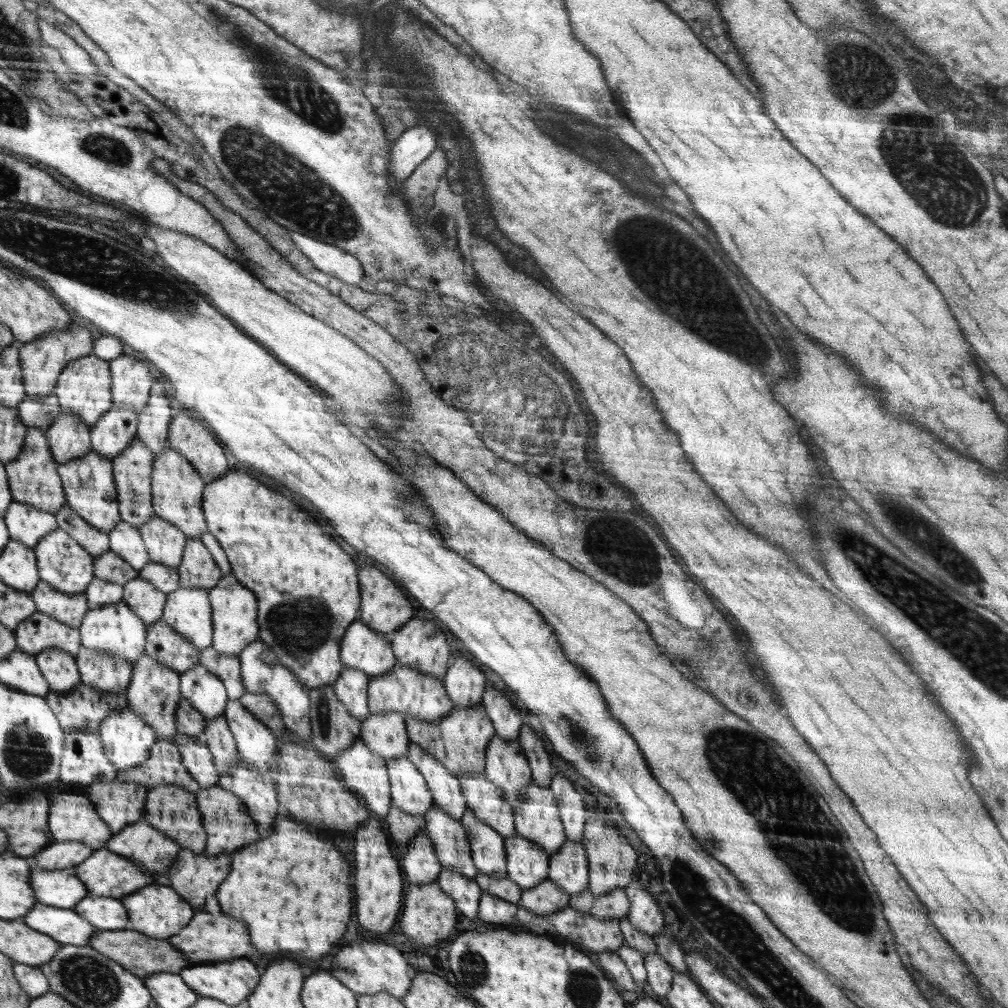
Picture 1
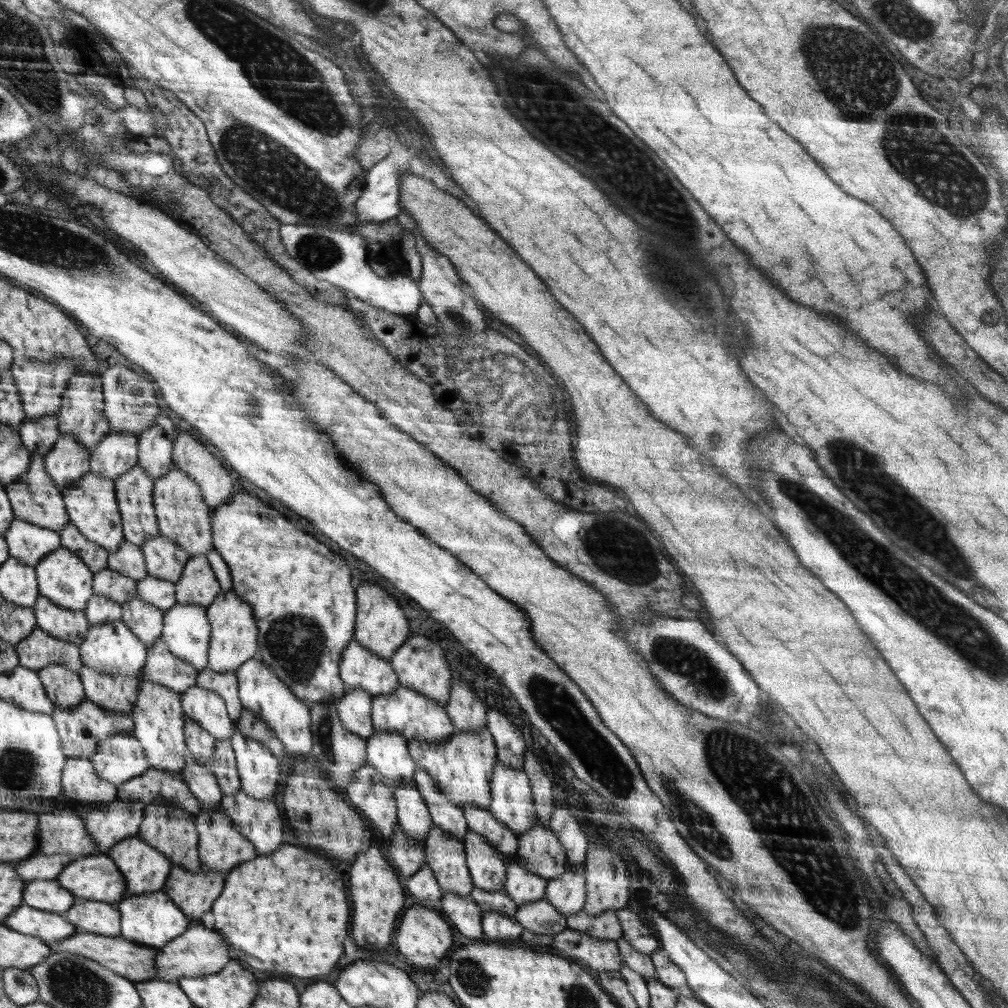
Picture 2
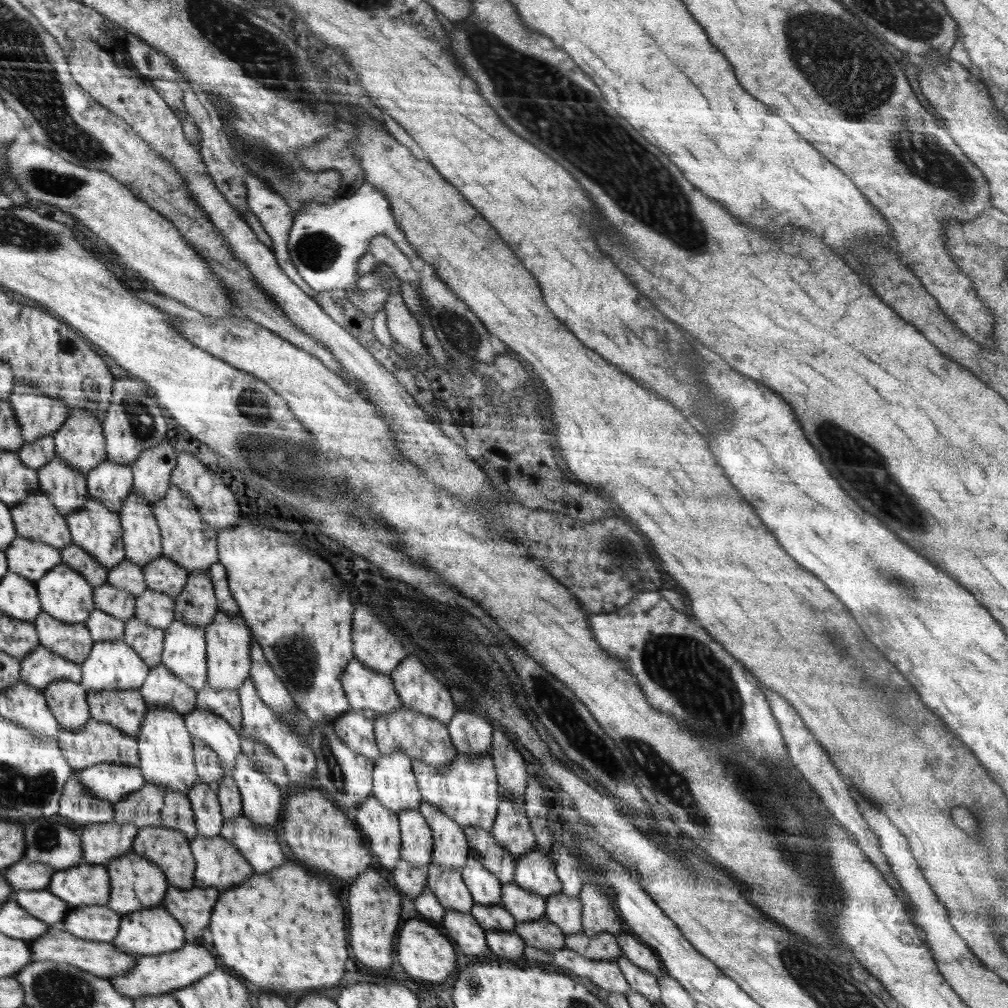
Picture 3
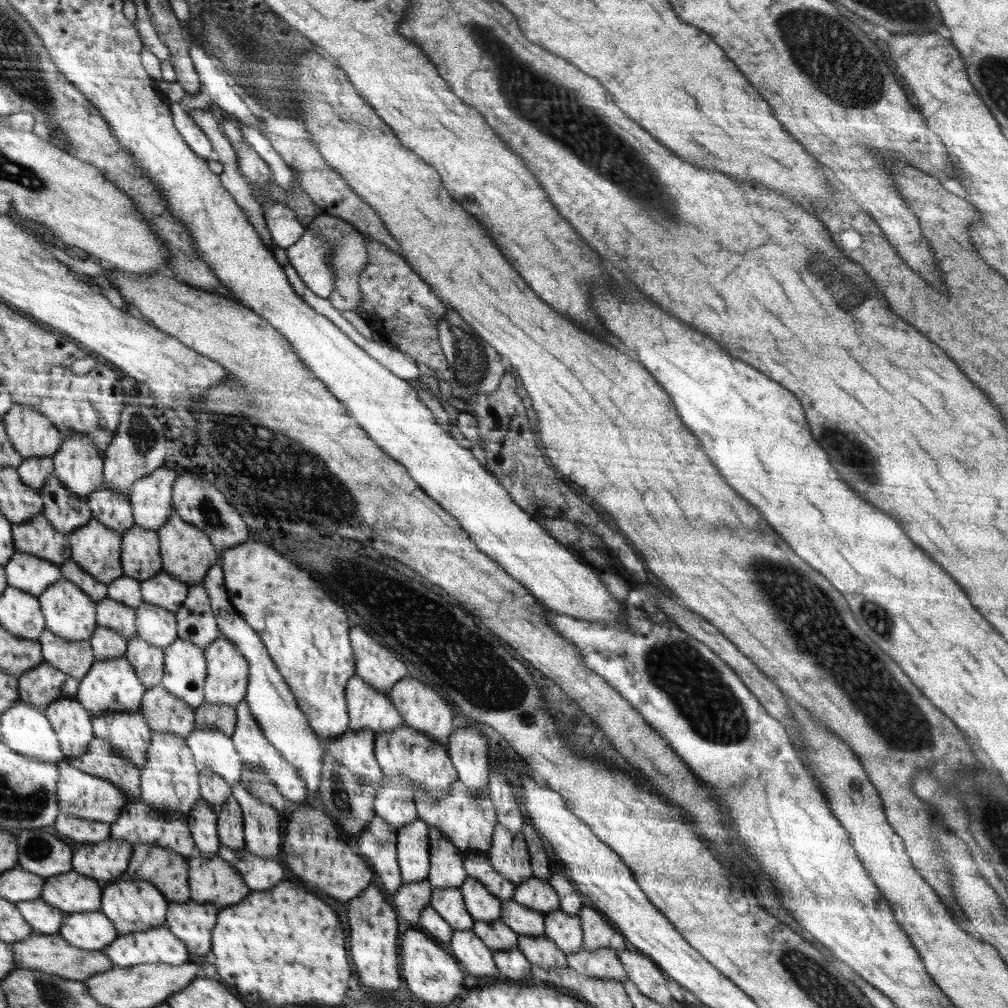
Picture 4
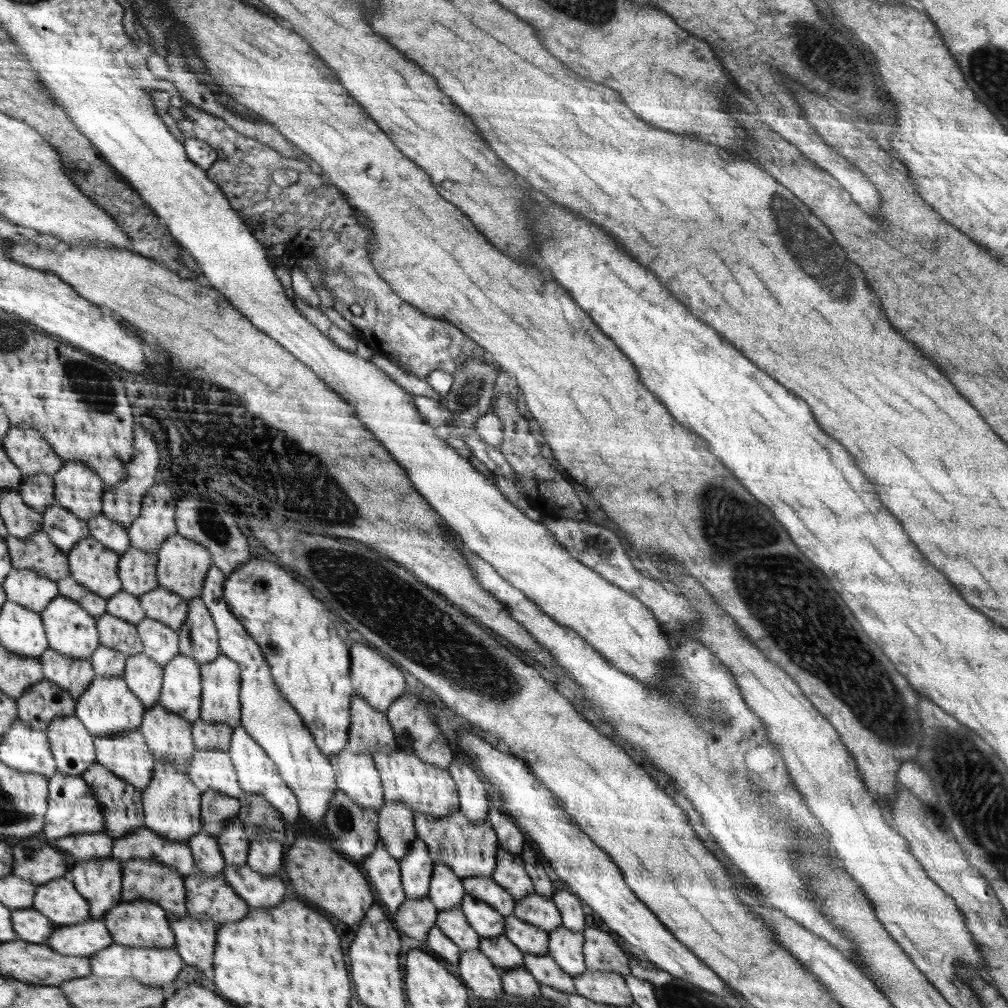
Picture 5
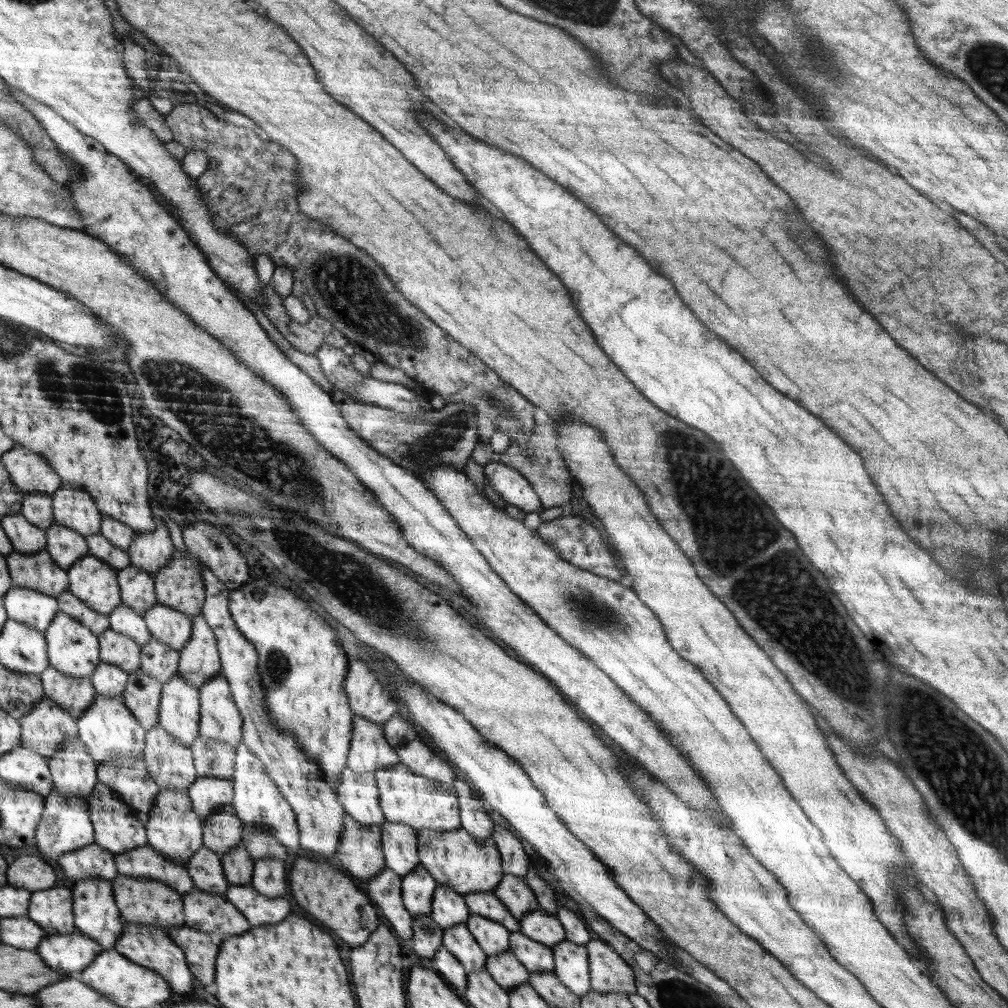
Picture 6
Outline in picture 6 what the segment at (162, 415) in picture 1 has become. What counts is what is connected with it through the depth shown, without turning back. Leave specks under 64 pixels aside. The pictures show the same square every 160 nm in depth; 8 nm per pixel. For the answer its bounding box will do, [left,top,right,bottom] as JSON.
[128,513,174,576]

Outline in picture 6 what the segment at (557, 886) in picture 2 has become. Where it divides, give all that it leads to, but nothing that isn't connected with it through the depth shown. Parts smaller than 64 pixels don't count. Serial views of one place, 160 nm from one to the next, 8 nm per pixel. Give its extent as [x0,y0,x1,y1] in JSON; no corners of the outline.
[553,939,591,999]

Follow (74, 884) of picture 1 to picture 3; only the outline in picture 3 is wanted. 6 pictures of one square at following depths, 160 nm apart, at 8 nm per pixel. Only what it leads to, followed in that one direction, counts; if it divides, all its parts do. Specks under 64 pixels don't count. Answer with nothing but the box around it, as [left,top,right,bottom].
[13,888,70,926]

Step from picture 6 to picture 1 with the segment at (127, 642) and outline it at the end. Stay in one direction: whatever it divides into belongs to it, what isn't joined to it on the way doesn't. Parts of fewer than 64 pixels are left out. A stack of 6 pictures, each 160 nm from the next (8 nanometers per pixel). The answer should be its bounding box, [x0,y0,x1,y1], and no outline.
[94,550,139,588]

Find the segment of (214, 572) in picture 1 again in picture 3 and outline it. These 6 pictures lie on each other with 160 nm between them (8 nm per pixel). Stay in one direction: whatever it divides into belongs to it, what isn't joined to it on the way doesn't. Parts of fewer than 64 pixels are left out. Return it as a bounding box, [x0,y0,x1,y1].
[174,571,219,629]

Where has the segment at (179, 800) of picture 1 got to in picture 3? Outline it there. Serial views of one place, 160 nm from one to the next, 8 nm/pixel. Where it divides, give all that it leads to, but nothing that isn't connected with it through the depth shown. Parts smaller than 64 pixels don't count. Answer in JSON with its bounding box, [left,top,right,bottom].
[134,826,197,889]

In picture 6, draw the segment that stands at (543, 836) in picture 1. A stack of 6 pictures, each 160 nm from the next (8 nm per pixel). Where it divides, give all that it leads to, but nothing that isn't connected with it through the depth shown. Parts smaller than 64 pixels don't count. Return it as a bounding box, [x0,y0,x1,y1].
[521,909,565,949]

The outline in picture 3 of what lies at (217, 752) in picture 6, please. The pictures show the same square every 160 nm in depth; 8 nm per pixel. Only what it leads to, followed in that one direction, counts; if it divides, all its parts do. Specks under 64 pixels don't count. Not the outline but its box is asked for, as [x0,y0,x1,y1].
[198,682,241,732]

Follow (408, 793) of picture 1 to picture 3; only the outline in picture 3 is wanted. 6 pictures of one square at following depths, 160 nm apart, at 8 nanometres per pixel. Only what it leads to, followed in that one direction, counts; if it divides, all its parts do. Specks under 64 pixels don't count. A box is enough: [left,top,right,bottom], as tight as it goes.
[397,808,433,867]

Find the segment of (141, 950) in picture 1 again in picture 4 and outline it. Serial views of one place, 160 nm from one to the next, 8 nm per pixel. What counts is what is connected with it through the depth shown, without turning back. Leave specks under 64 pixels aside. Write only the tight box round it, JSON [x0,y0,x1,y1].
[11,933,113,981]

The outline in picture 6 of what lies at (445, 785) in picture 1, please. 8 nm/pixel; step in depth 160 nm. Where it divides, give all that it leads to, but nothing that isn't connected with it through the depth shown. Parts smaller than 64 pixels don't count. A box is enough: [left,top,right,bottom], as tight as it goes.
[431,885,470,929]

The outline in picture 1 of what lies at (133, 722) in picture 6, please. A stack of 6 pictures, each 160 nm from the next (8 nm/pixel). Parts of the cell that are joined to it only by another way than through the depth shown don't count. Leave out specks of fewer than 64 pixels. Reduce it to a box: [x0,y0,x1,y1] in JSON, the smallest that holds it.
[78,601,147,664]

